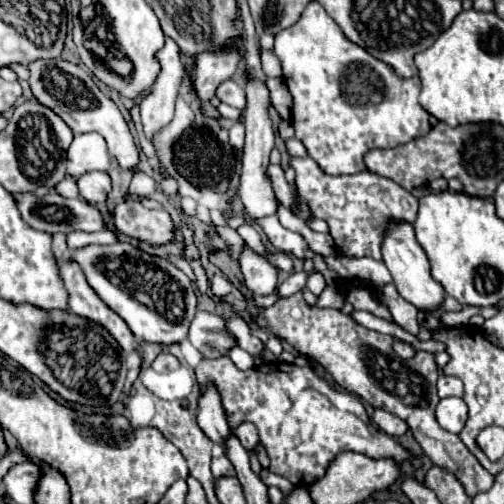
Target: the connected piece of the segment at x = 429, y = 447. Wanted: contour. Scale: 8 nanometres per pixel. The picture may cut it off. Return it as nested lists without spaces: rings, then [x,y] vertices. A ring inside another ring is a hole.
[[[303,293],[279,299],[273,307],[261,311],[255,323],[265,327],[269,333],[285,339],[299,353],[309,355],[319,365],[323,365],[323,369],[331,373],[331,377],[341,389],[357,393],[375,409],[385,409],[407,421],[409,429],[413,431],[413,437],[421,445],[423,453],[431,459],[431,463],[439,465],[439,469],[451,471],[465,487],[465,493],[469,497],[491,489],[495,477],[479,465],[479,461],[461,443],[459,435],[441,429],[435,419],[435,407],[439,403],[435,383],[439,377],[439,369],[435,365],[433,353],[417,351],[417,355],[411,359],[395,357],[391,349],[391,335],[365,329],[363,325],[355,323],[349,315],[343,315],[337,309],[307,307]]]

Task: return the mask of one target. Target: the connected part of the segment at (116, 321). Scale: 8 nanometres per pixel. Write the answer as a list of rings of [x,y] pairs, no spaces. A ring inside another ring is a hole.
[[[67,259],[57,261],[57,263],[61,269],[61,277],[65,281],[67,293],[69,293],[69,311],[105,327],[125,353],[135,353],[139,349],[139,341],[135,339],[127,323],[95,295],[95,291],[85,281],[85,275],[79,269],[79,265]]]

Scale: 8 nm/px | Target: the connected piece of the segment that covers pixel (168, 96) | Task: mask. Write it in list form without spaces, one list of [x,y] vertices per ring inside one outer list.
[[[167,37],[165,47],[157,53],[157,59],[161,63],[161,73],[155,85],[151,87],[149,95],[145,95],[139,103],[143,133],[151,143],[155,135],[173,119],[177,89],[179,89],[181,77],[185,75],[185,67],[179,61],[179,47],[175,45],[173,39]]]

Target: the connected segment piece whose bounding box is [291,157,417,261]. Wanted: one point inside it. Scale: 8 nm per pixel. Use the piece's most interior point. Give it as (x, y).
(357, 207)

